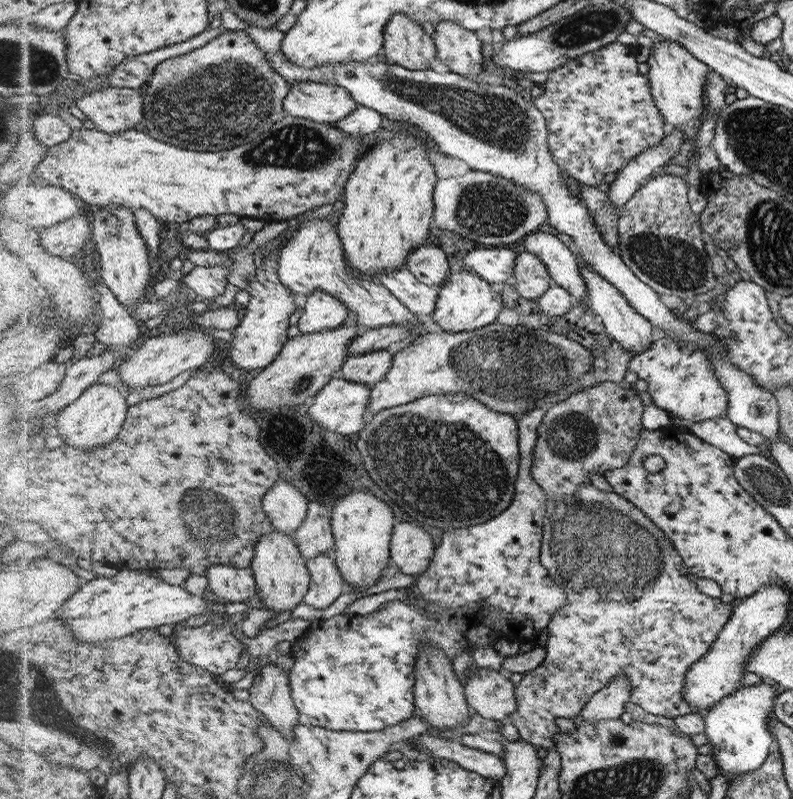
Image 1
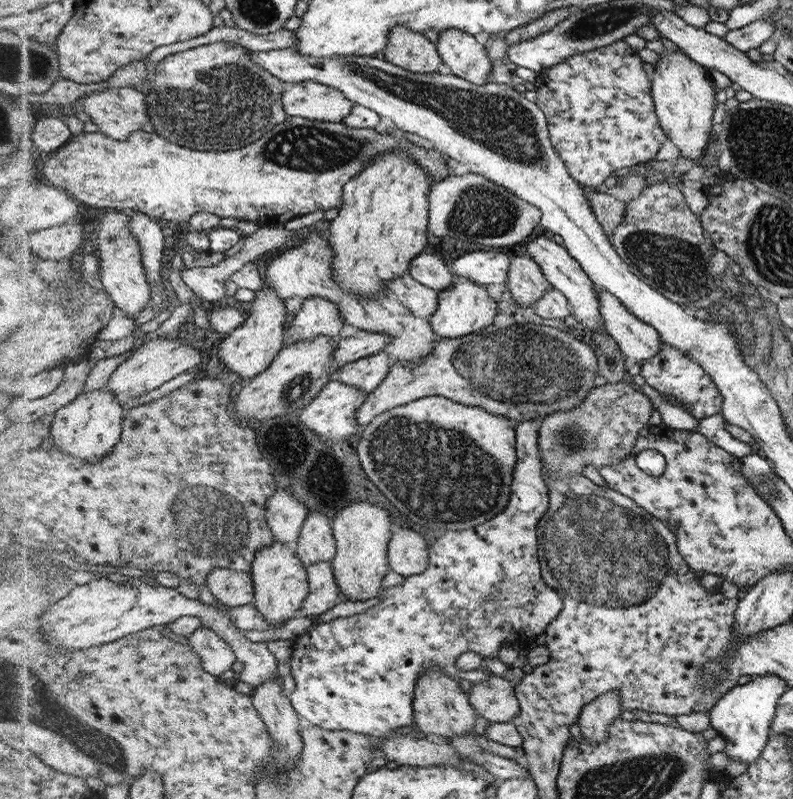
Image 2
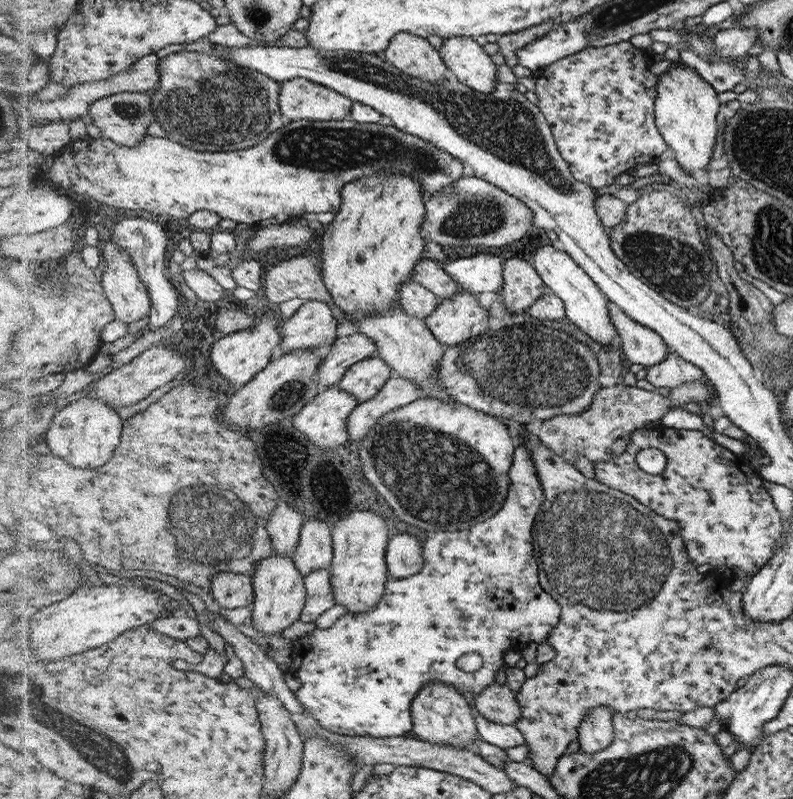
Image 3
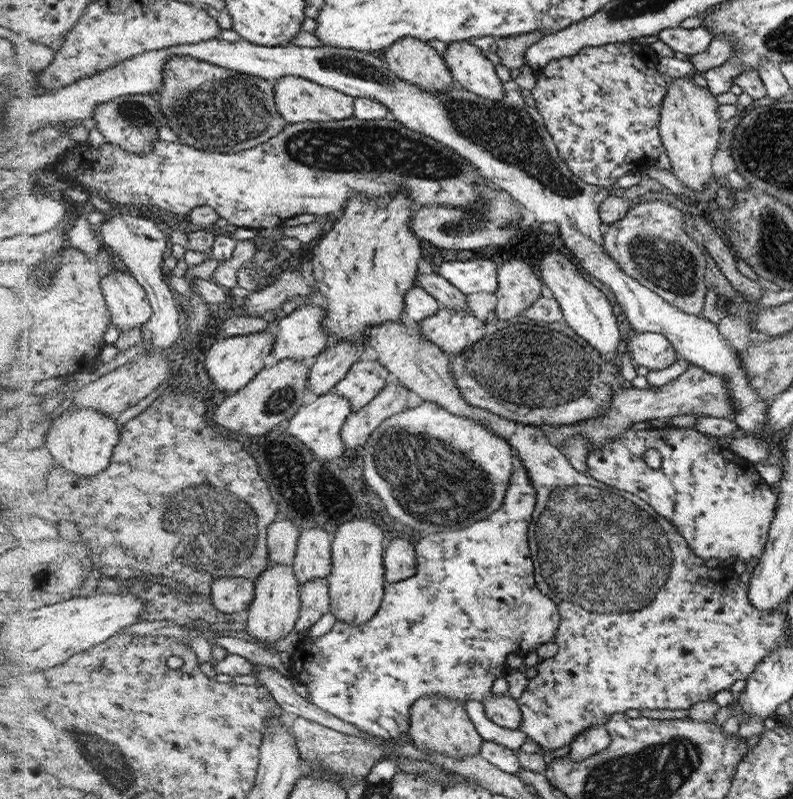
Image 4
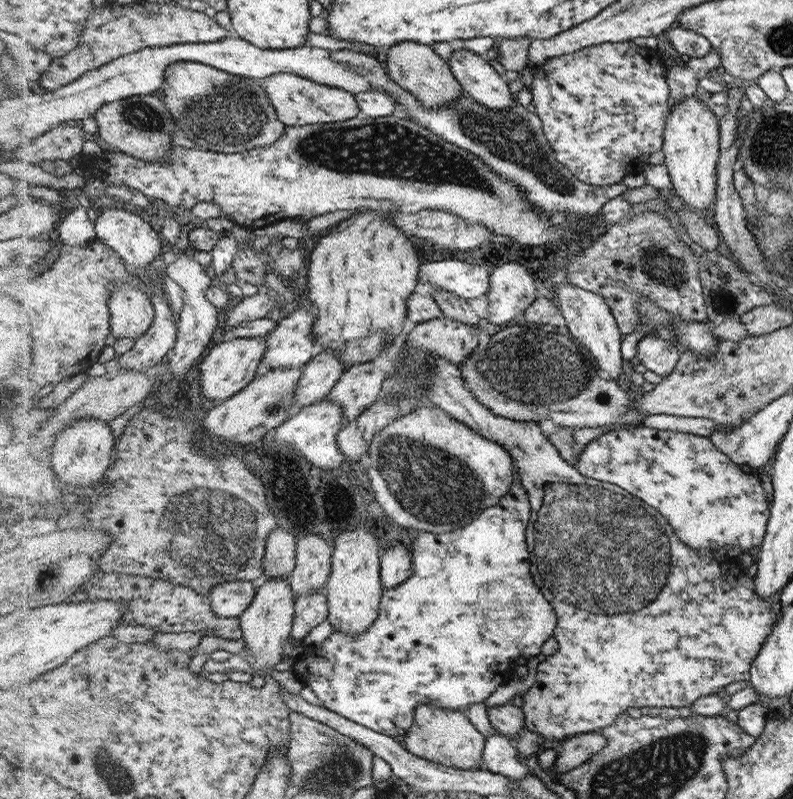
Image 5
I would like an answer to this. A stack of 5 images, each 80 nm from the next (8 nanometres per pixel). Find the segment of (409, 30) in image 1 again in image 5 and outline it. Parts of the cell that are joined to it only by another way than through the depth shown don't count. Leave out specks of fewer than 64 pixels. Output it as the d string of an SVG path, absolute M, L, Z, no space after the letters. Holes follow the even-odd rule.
M404 41L389 47L384 55L385 67L393 81L410 91L417 99L429 109L445 107L459 96L466 95L458 80L454 80L451 66L448 66L431 45Z

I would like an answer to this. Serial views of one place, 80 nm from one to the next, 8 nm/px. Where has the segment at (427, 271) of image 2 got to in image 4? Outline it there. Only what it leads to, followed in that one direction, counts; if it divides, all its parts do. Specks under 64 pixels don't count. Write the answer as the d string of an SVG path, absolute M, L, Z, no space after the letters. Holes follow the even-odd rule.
M436 271L420 273L418 285L436 298L442 308L470 311L466 295L450 284L450 281L443 279Z

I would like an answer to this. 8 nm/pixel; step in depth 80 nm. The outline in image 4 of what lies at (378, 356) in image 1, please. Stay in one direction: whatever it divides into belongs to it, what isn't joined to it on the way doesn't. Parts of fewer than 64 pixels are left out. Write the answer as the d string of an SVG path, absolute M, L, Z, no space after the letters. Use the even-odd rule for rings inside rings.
M376 360L356 362L346 377L336 384L333 392L351 401L351 412L358 412L383 391L390 374L390 370Z

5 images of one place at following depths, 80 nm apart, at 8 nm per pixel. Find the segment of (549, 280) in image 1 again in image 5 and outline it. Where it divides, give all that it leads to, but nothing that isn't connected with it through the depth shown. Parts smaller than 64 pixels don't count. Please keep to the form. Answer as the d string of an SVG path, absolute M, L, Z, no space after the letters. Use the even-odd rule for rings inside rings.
M516 262L497 266L491 273L489 312L484 322L491 326L521 319L523 312L536 298L536 284L528 270Z

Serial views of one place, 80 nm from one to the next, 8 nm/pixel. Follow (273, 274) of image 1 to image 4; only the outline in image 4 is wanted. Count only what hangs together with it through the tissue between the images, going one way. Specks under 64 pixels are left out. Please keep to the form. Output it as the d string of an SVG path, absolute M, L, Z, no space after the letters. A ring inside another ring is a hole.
M267 331L254 334L226 337L216 341L207 354L205 368L216 385L216 389L230 394L247 388L266 369L266 358L273 352L274 334Z

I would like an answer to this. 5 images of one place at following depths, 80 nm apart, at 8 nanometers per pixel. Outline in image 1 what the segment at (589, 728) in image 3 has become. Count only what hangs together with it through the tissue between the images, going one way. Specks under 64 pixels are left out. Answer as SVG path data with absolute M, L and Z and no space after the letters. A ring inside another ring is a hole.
M616 675L608 686L595 692L581 711L583 720L619 719L625 713L625 704L631 700L631 684L626 675Z

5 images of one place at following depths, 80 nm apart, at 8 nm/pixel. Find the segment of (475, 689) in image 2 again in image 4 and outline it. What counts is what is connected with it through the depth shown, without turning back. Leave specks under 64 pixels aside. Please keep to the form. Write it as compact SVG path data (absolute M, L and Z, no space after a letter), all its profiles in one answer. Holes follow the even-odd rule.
M490 695L482 700L486 716L510 730L518 729L521 723L521 710L516 699L510 695Z

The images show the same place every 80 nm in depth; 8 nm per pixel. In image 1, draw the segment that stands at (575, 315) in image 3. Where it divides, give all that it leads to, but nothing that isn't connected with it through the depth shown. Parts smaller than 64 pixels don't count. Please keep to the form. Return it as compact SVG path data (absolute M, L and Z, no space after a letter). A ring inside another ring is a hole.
M546 228L530 233L524 238L524 248L543 260L554 284L564 287L578 303L587 304L587 288L577 257L556 237L556 233L551 234Z

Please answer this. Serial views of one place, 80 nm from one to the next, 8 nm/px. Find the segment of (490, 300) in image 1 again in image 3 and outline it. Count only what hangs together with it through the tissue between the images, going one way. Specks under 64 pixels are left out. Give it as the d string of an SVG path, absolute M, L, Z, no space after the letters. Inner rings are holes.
M459 288L459 291L449 299L441 299L440 304L425 318L428 328L435 334L436 340L444 347L458 346L466 340L477 337L488 329L490 315L472 291Z

